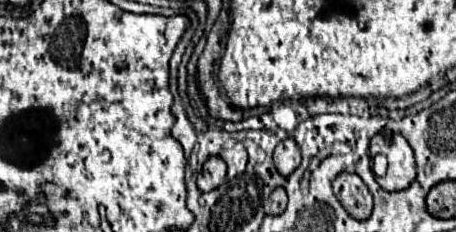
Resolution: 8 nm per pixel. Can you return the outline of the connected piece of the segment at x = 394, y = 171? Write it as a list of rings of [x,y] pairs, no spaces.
[[[401,133],[375,135],[371,139],[371,153],[383,153],[389,161],[389,169],[385,177],[377,177],[377,183],[385,191],[401,191],[407,189],[417,177],[417,165],[413,157],[413,149]]]

